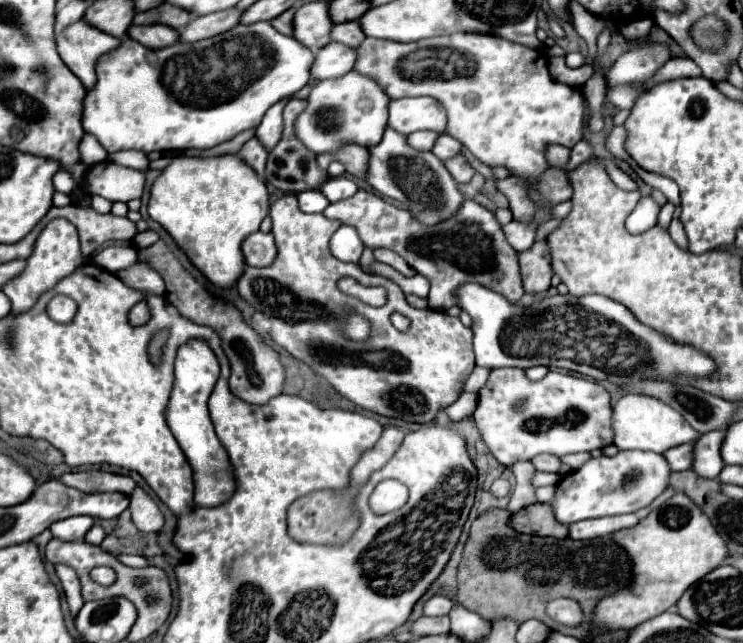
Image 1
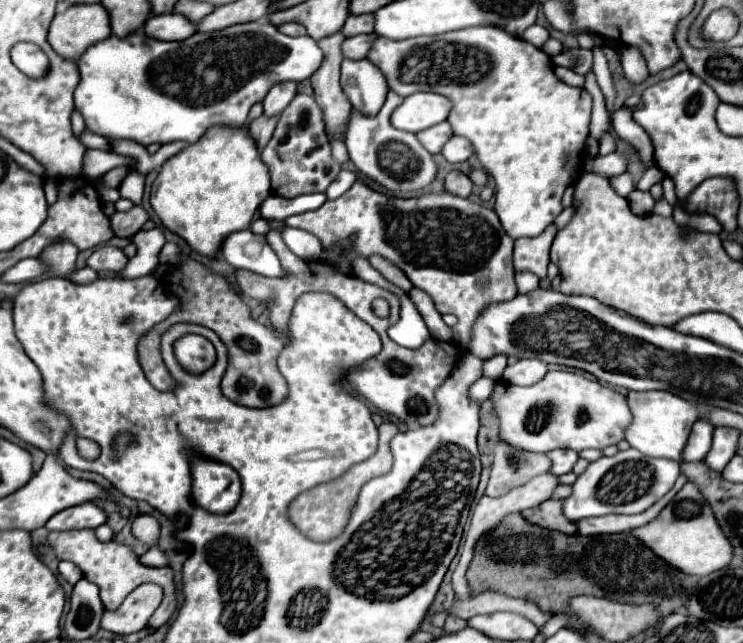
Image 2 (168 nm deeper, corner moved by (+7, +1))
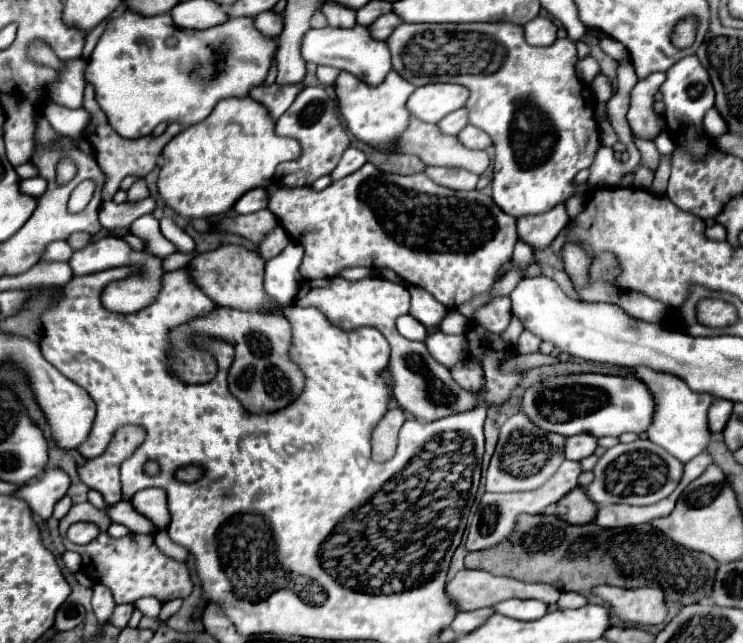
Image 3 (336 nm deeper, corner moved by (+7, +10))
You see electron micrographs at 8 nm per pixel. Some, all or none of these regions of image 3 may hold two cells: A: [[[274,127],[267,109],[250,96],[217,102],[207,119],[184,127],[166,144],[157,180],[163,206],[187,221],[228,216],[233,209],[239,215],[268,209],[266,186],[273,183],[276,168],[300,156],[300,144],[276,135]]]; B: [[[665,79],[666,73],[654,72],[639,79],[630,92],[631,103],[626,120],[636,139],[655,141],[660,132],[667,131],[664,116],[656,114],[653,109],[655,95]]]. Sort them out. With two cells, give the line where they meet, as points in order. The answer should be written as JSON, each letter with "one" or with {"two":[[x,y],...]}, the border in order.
{"A":{"two":[[265,187],[251,188],[234,204],[234,208]]},"B":"one"}

